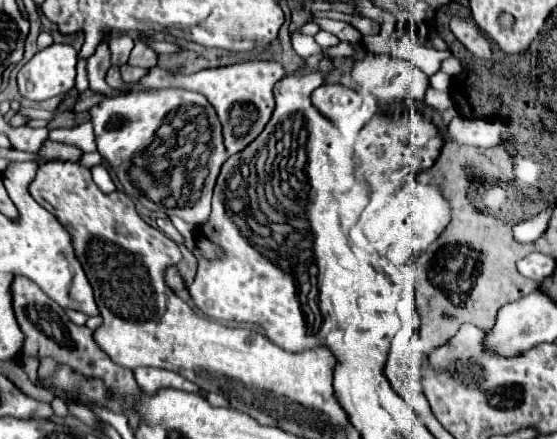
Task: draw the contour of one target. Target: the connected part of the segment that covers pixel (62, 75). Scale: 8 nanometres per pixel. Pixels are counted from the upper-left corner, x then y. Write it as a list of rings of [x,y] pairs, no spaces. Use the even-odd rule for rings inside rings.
[[[52,44],[36,52],[34,58],[26,62],[18,72],[20,94],[30,100],[48,100],[52,96],[64,96],[74,86],[76,62],[78,62],[78,52],[70,44]]]

